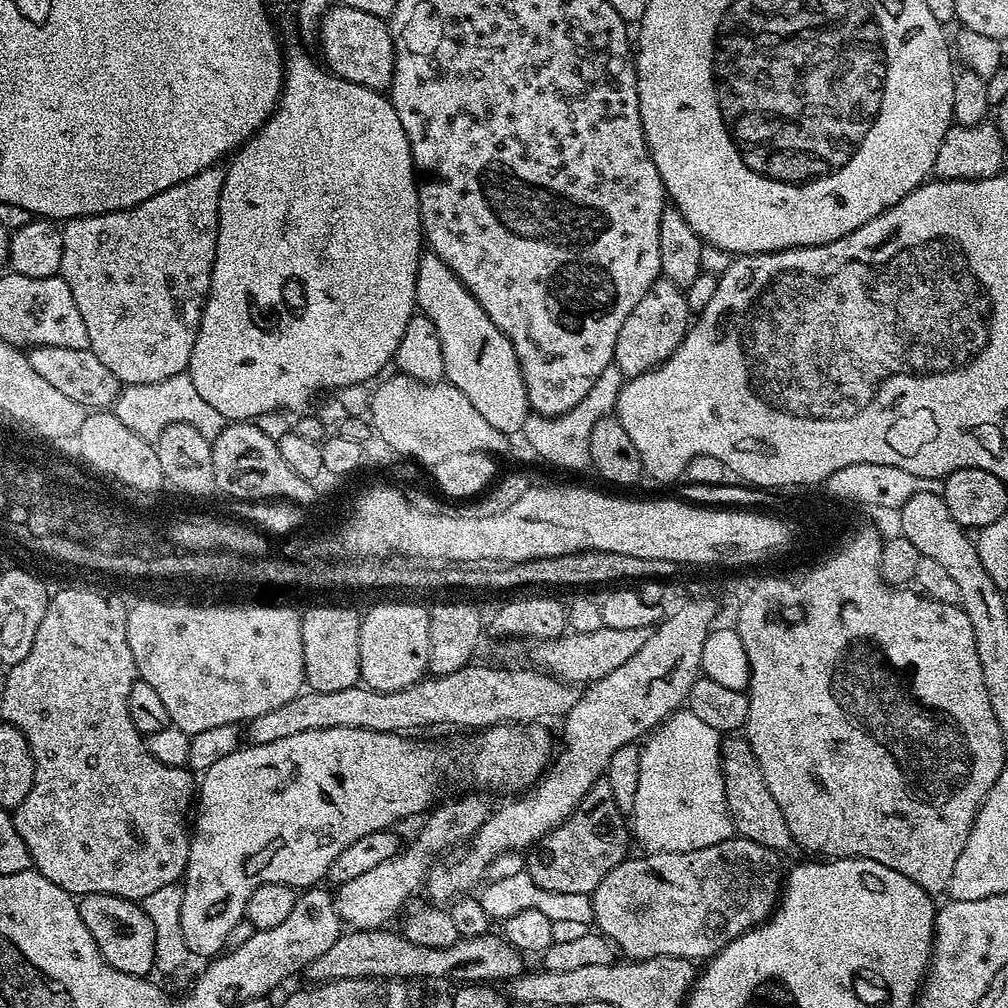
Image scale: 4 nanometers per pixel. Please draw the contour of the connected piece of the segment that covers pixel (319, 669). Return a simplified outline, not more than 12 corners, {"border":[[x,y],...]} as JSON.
{"border":[[361,613],[301,615],[304,678],[311,691],[361,683]]}

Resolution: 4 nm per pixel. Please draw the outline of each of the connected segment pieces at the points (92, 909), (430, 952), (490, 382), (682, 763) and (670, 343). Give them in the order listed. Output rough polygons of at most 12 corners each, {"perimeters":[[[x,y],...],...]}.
{"perimeters":[[[114,894],[78,903],[102,958],[122,974],[155,969],[154,926]],[[387,927],[341,931],[303,975],[507,982],[503,935],[431,948]],[[430,250],[416,307],[444,376],[491,426],[530,415],[514,346]],[[677,710],[643,741],[645,853],[733,839],[721,733]],[[661,278],[612,355],[625,378],[664,363],[690,327],[685,289]]]}

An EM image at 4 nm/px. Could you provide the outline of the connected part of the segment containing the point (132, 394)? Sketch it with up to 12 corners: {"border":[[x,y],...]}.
{"border":[[187,373],[125,385],[114,411],[153,442],[174,424],[213,440],[228,423]]}

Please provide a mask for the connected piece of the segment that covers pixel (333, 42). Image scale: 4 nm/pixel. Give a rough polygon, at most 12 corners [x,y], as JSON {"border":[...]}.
{"border":[[331,5],[318,48],[332,75],[384,92],[394,42],[385,17]]}

